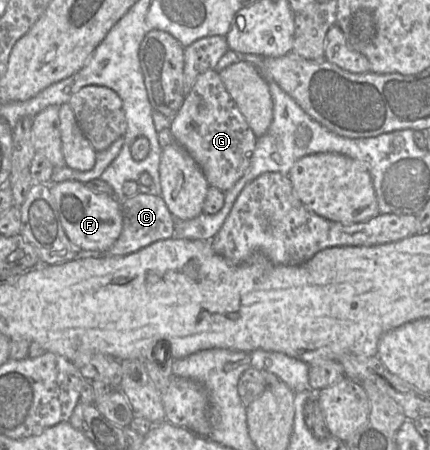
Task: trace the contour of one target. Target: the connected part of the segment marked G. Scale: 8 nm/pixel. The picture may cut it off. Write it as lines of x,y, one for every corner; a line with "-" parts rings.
206,70
197,77
181,108
170,121
169,129
174,141
198,164
209,186
225,193
249,168
257,137
215,70

